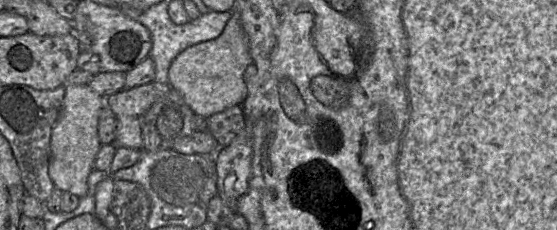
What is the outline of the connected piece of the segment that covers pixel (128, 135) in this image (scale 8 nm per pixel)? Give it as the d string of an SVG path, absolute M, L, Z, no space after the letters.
M150 82L145 85L123 89L105 99L117 118L115 143L143 152L142 120L148 109L165 95L171 86L168 83Z

